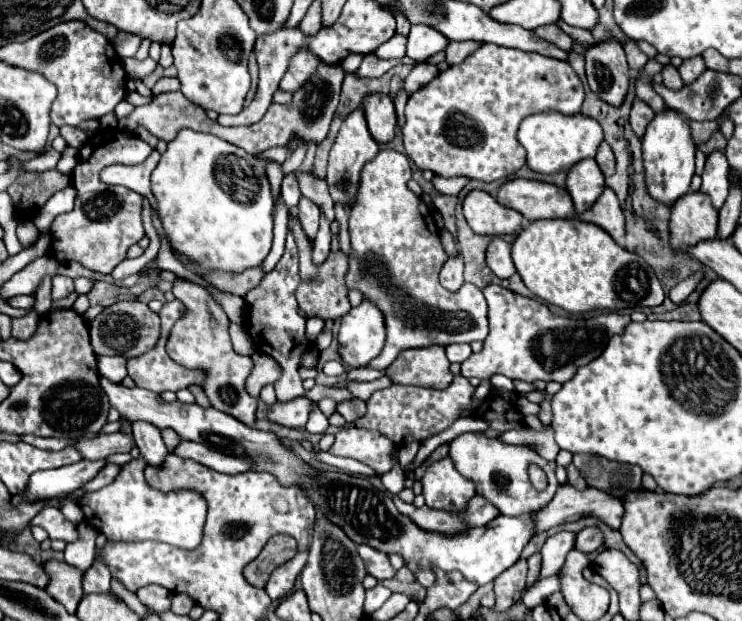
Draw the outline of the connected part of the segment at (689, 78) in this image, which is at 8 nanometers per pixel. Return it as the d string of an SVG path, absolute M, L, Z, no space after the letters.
M690 57L690 59L686 59L686 61L678 67L678 73L680 73L680 77L682 77L682 81L684 81L686 85L690 85L692 81L696 81L704 71L706 71L706 69L704 69L704 59L702 59L702 57Z

